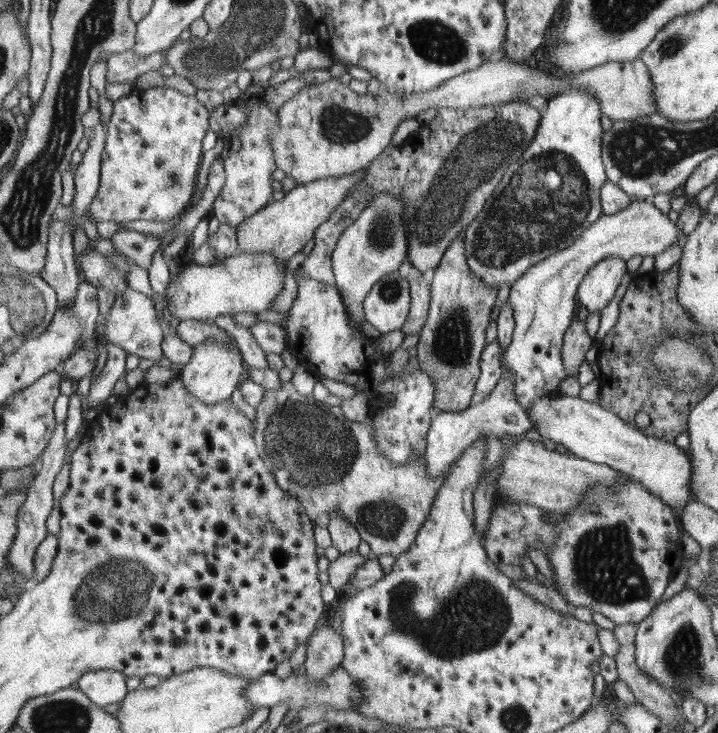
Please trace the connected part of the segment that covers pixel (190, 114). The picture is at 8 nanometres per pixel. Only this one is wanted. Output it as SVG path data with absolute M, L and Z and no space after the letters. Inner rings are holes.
M174 88L134 90L113 102L107 128L107 142L101 156L99 187L89 206L94 222L130 220L174 220L190 204L196 188L196 176L202 160L202 138L208 132L208 110L196 96L184 96Z

